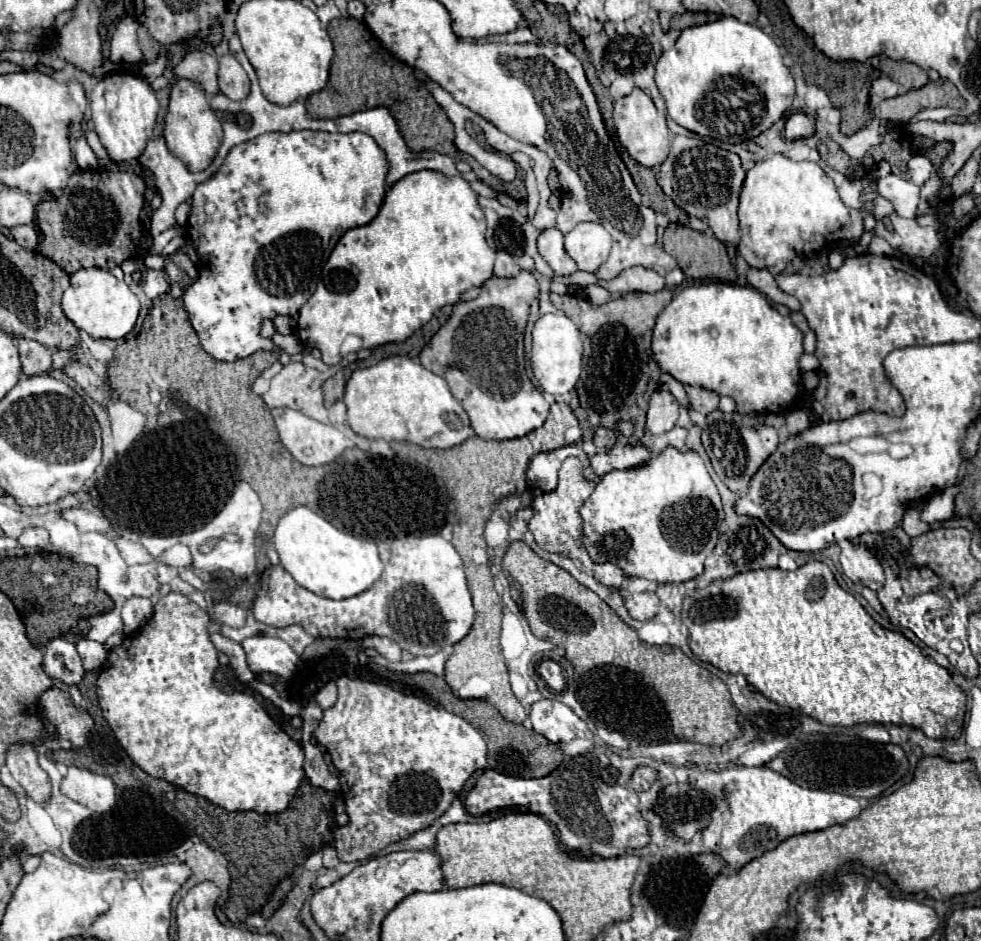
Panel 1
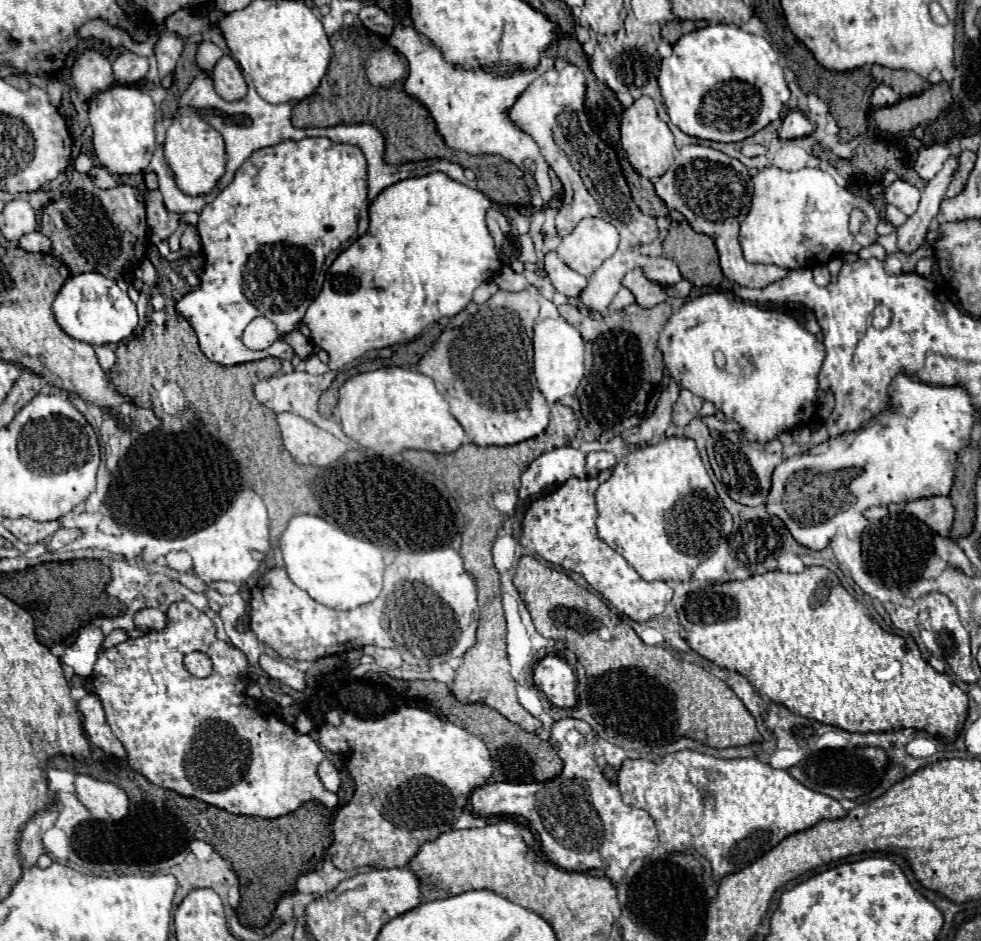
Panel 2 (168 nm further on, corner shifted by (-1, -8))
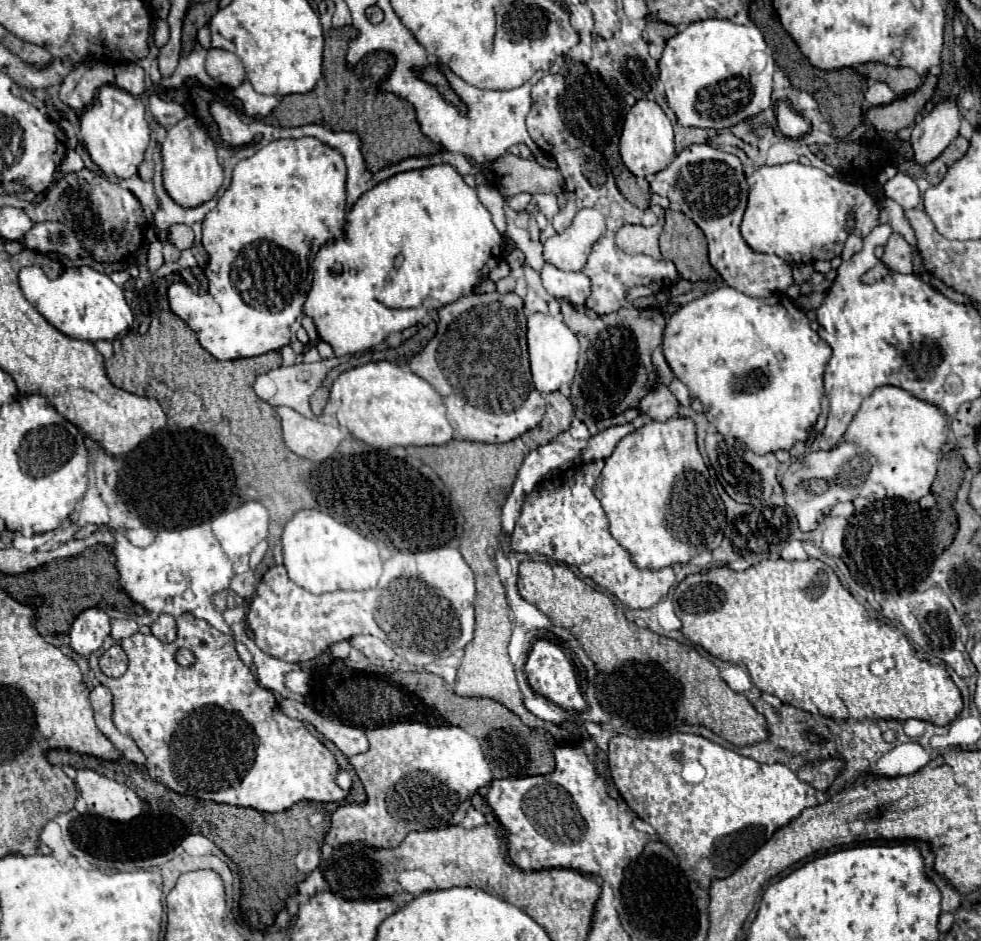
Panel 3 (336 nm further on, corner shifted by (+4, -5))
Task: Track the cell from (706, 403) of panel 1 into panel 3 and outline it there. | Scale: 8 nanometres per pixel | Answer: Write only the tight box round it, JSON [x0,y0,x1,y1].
[637,386,677,420]

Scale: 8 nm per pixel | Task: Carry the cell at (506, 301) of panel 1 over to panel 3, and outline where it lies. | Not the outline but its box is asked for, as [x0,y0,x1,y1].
[411,292,545,444]

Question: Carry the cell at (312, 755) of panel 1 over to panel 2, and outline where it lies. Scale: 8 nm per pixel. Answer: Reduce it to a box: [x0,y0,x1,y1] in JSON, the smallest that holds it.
[318,759,340,793]

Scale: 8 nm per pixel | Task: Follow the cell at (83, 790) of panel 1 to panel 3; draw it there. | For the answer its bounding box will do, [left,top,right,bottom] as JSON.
[75,770,145,822]

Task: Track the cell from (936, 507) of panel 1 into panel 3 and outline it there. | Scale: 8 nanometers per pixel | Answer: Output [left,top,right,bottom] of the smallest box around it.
[827,502,855,518]

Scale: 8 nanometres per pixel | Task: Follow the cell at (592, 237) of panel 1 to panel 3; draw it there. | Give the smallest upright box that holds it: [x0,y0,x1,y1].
[543,208,605,272]

